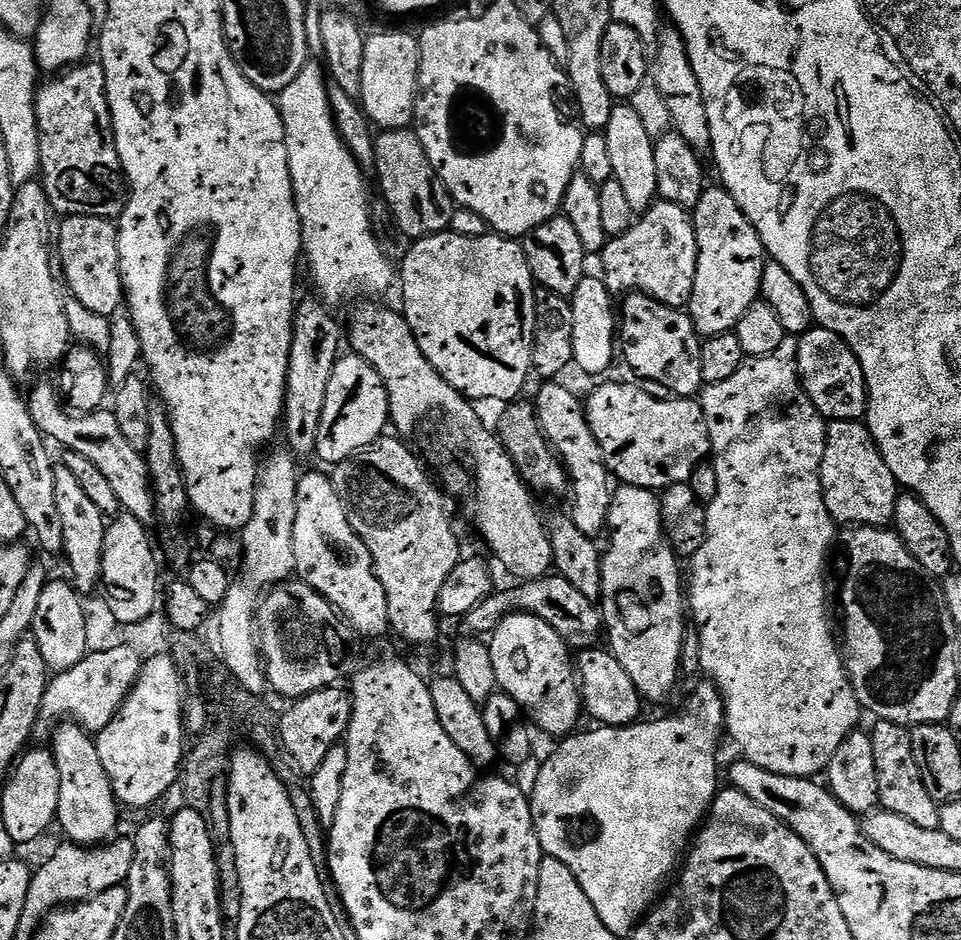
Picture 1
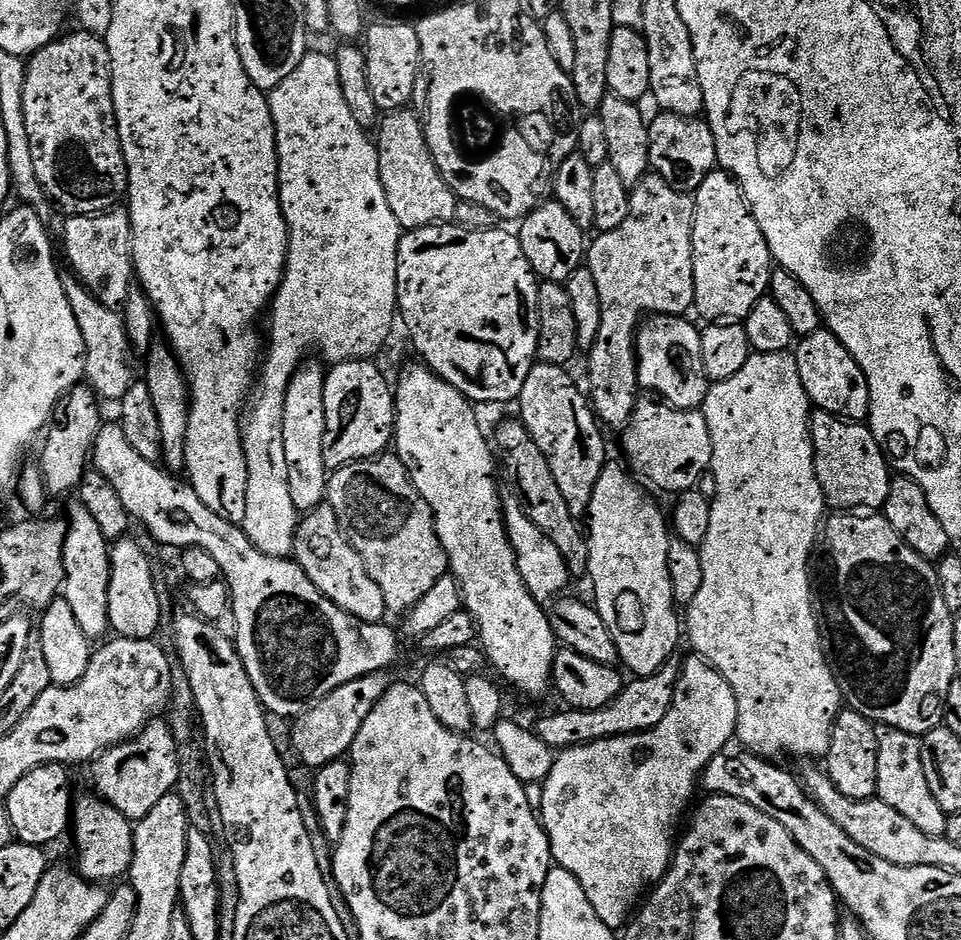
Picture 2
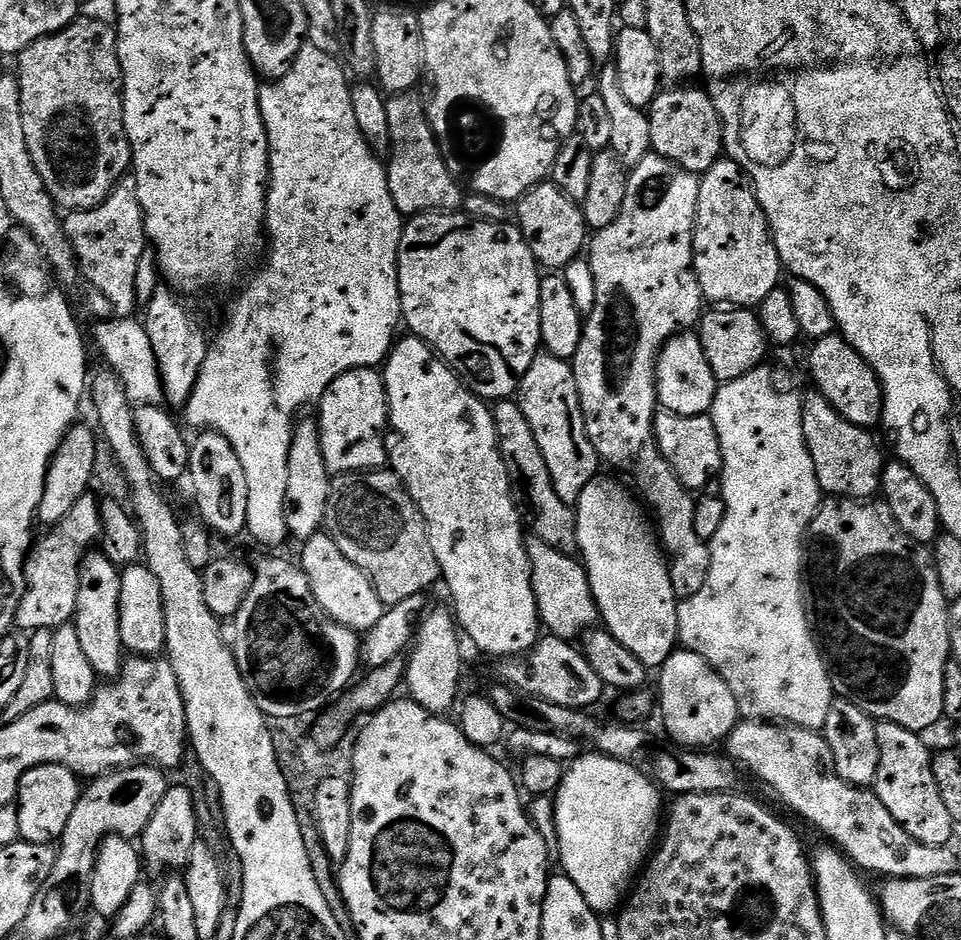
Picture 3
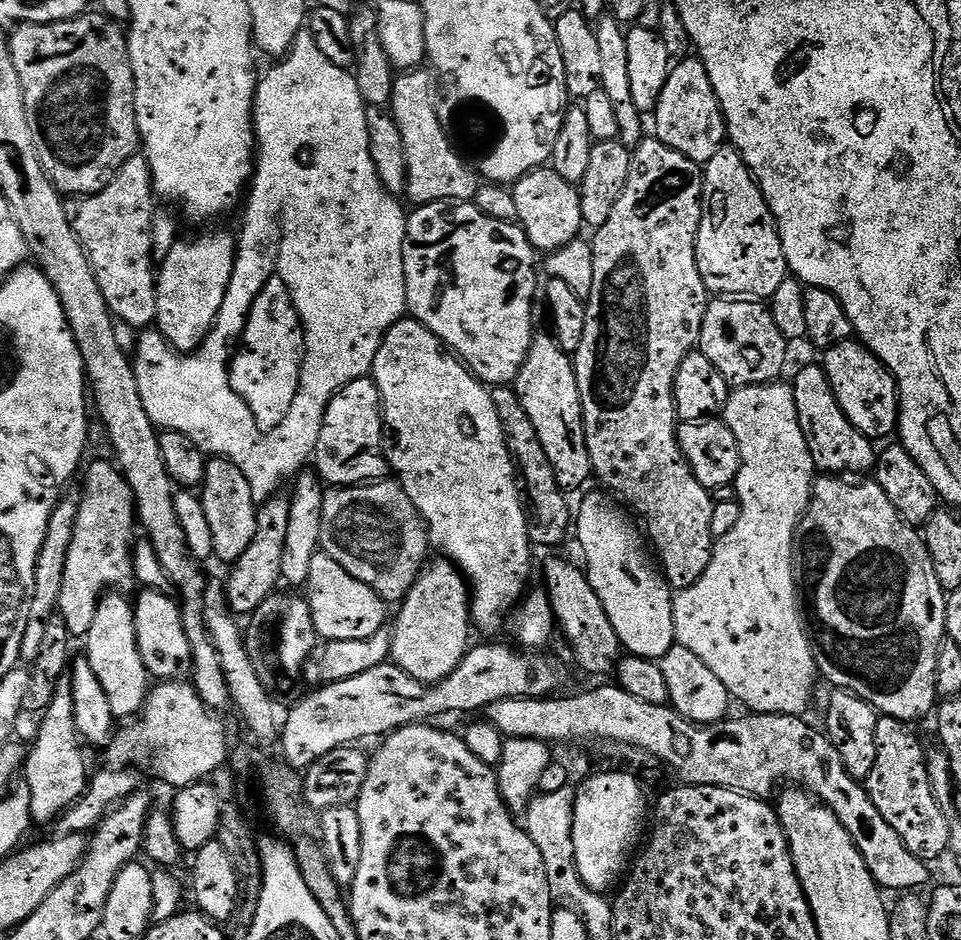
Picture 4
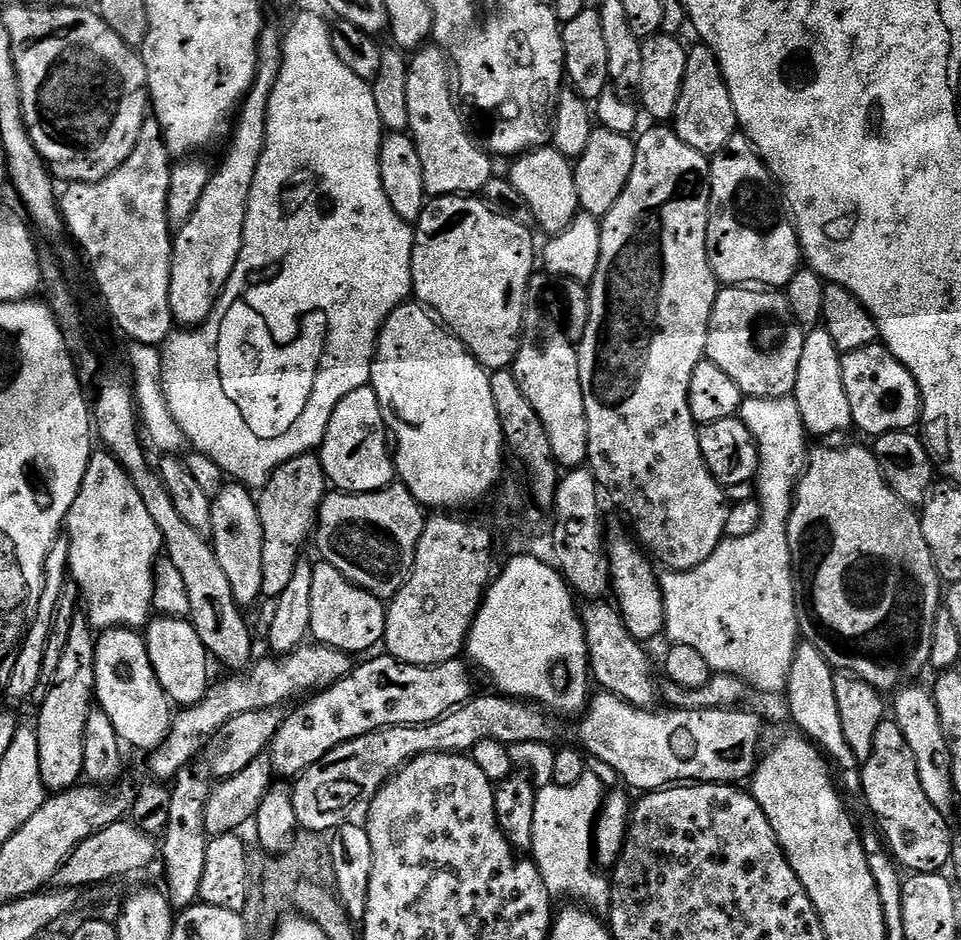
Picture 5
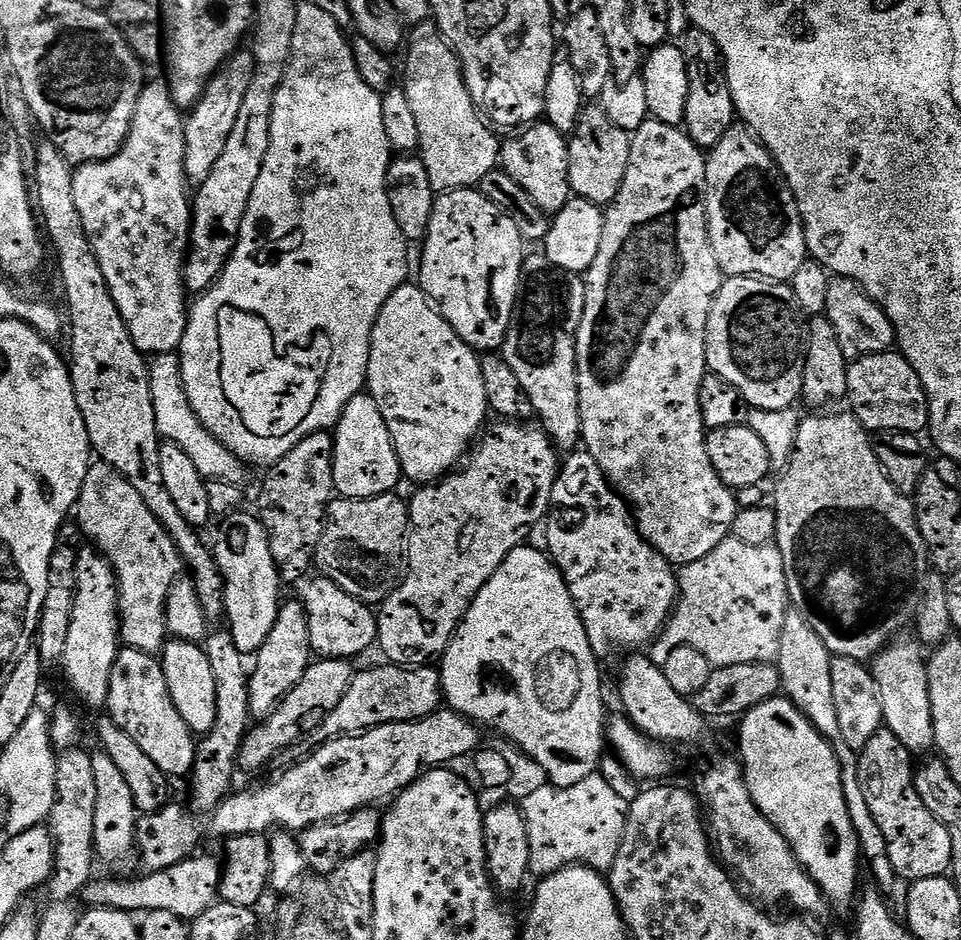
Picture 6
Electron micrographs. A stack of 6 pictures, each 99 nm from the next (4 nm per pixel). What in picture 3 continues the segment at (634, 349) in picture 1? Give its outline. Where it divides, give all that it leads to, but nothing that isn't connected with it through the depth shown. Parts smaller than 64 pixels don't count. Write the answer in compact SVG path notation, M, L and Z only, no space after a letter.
M695 331L671 336L665 342L656 363L656 399L663 411L679 416L707 416L712 411L717 387L716 375L706 362L702 342Z

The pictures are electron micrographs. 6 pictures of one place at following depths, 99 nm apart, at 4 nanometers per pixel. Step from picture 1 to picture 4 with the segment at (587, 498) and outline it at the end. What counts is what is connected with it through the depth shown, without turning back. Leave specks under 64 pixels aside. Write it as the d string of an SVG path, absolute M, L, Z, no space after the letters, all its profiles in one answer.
M537 331L533 335L528 357L516 375L514 387L526 414L530 414L530 422L534 422L534 430L538 430L542 450L546 450L546 458L550 458L550 466L554 466L560 487L571 490L582 487L594 476L590 450L586 446L584 407L580 401L573 357L562 351L555 336L544 332Z

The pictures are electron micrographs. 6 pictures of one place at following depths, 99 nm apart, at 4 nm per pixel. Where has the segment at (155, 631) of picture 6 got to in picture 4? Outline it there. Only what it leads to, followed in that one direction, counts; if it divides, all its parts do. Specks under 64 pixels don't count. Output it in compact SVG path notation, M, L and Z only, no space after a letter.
M111 459L108 460L96 460L88 468L88 481L84 484L84 496L79 497L80 509L78 518L74 522L74 536L70 538L70 552L66 554L66 572L64 585L60 591L58 612L63 616L69 633L78 638L84 638L90 630L101 597L109 590L115 589L115 584L120 584L124 579L132 576L132 549L134 547L132 531L137 531L138 517L134 511L132 491L123 472Z

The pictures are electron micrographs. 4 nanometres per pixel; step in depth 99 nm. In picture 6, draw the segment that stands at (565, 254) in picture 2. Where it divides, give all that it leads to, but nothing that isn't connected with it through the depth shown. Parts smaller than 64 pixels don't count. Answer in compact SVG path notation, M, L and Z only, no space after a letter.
M537 122L525 127L513 140L504 140L500 146L499 167L507 176L514 178L543 212L555 214L573 199L570 186L570 162L568 161L568 140L553 124Z

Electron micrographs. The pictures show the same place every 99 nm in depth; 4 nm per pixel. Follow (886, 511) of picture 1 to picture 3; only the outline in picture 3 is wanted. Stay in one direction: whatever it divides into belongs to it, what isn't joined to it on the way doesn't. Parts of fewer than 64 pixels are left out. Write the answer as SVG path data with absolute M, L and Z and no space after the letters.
M809 390L803 393L802 430L810 450L810 458L814 458L814 470L821 493L832 498L868 502L875 497L872 495L880 492L886 457L880 453L880 448L872 437L873 433L842 418L842 414L838 414L838 410L830 406L821 392Z

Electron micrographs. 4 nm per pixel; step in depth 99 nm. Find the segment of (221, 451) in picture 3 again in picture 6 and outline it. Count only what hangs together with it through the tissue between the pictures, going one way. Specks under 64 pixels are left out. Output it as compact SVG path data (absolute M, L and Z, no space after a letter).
M248 510L233 512L223 517L224 536L214 543L216 565L224 575L224 616L227 631L234 638L234 646L245 654L254 654L266 642L270 630L280 613L282 581L280 572L270 552L268 531L255 515Z

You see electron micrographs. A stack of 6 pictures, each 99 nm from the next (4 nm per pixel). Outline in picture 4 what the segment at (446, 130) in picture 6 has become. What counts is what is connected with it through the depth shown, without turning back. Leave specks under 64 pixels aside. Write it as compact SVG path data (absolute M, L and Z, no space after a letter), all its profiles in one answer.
M401 71L396 77L390 105L394 122L402 134L402 146L406 146L407 199L412 199L411 203L416 206L475 201L477 173L469 161L468 165L459 156L461 153L457 145L442 126L438 107L438 80L431 71L424 71Z

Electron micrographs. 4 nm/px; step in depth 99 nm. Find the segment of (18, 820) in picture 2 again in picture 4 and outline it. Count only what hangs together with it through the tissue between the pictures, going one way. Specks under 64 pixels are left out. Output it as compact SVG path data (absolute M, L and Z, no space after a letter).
M67 719L57 724L48 724L36 736L32 748L27 749L22 769L23 787L30 790L30 808L33 821L37 825L59 821L64 813L80 799L80 795L90 783L90 771L84 765L82 740L73 723Z

